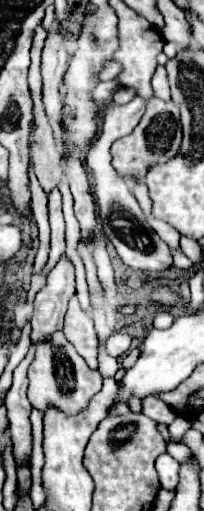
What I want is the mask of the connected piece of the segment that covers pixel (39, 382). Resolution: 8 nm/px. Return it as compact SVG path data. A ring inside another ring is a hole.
M56 332L48 344L38 344L36 360L28 370L28 380L28 398L32 406L42 414L46 414L48 408L60 408L68 416L76 416L102 388L100 372L88 368L88 364L82 360L82 356L78 356L74 346L64 338L62 332Z

